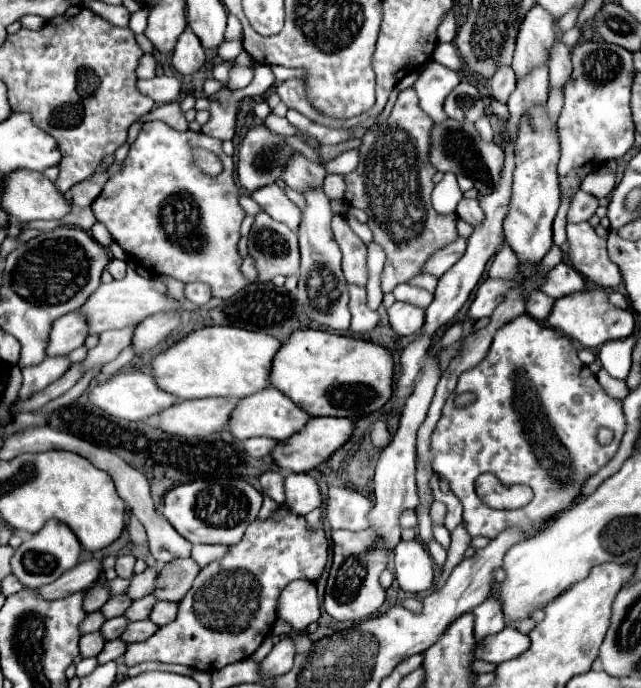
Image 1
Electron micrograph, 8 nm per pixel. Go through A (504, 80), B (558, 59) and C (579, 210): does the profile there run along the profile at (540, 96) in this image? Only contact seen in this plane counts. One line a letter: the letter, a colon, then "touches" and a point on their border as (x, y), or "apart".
A: touches (513, 90)
B: touches (548, 75)
C: apart

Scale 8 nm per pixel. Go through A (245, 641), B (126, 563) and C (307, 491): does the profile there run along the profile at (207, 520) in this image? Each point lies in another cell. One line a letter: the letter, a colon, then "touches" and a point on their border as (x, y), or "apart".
A: touches (243, 533)
B: apart
C: apart

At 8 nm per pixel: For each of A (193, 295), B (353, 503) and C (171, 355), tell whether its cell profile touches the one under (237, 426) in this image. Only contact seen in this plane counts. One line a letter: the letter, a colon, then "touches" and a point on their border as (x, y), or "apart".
A: apart
B: apart
C: touches (253, 393)

